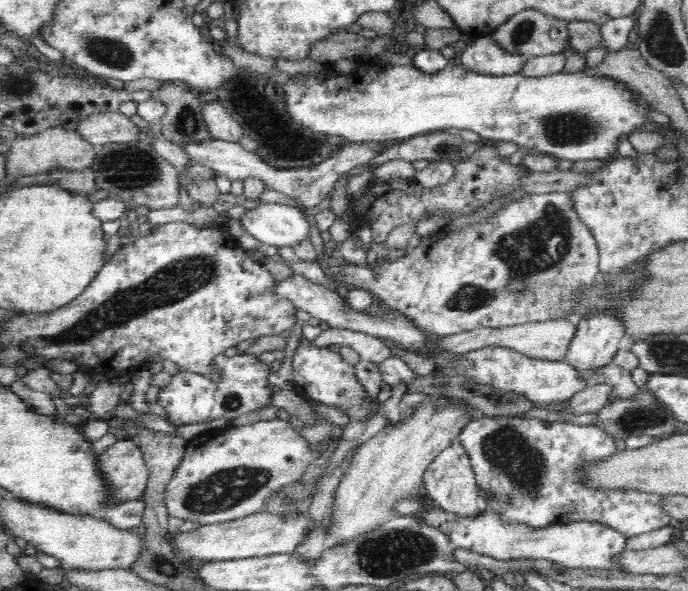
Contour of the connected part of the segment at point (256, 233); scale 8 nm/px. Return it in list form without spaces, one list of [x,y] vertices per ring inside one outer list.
[[[264,203],[247,210],[241,224],[251,236],[265,246],[296,246],[306,238],[316,238],[314,227],[298,207]]]

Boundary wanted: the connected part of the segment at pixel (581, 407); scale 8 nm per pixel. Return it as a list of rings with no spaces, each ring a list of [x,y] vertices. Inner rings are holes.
[[[593,382],[583,392],[578,392],[569,400],[570,408],[565,412],[576,414],[576,416],[597,413],[611,401],[610,393],[614,394],[614,392],[614,386],[610,384],[596,384]]]

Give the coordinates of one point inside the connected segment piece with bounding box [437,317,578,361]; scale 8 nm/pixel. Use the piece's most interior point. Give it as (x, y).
(548, 340)

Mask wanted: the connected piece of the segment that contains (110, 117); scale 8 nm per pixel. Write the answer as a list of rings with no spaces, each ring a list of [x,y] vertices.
[[[120,111],[101,112],[74,125],[93,145],[125,143],[139,139],[139,128]]]

